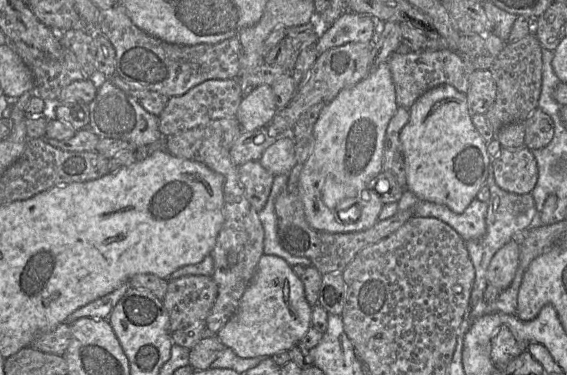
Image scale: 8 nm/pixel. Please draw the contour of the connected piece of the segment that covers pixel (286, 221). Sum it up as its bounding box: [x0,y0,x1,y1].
[275,187,414,275]

